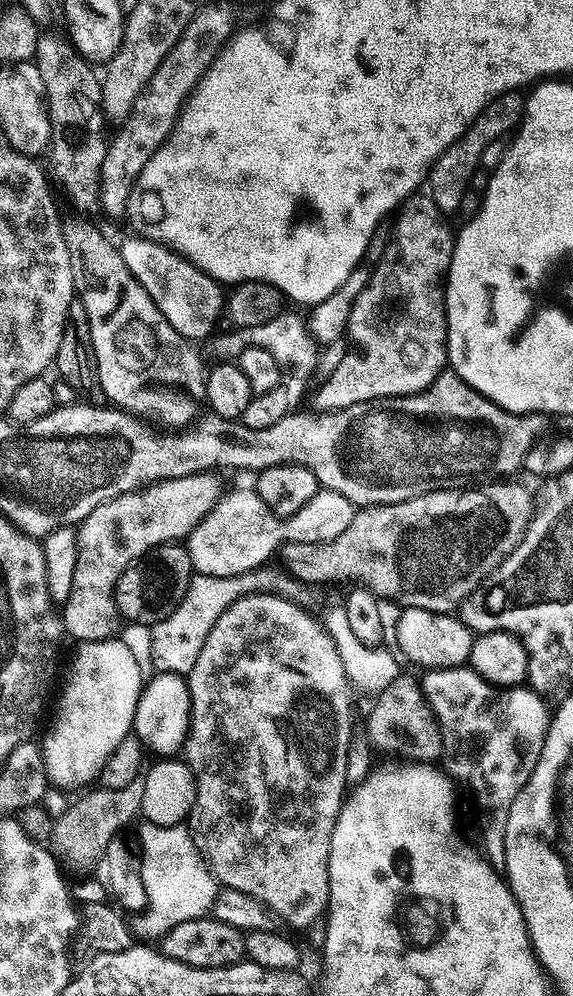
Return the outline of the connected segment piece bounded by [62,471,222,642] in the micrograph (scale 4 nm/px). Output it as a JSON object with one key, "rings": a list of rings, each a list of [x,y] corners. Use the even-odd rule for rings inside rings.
{"rings":[[[215,471],[210,472],[195,472],[189,476],[183,476],[182,478],[174,478],[173,480],[160,480],[157,484],[149,484],[146,488],[140,488],[137,492],[127,492],[122,494],[118,498],[113,500],[107,500],[102,502],[102,506],[98,506],[94,510],[90,510],[90,514],[86,519],[81,520],[78,525],[77,536],[77,568],[74,570],[73,585],[70,586],[70,592],[63,597],[62,603],[62,619],[64,621],[64,631],[70,637],[73,636],[73,641],[83,642],[85,640],[111,640],[121,631],[122,617],[118,606],[116,605],[116,584],[120,580],[120,575],[124,573],[128,568],[133,567],[134,562],[139,556],[149,555],[150,550],[155,549],[158,544],[166,544],[169,542],[180,542],[187,538],[195,527],[198,526],[204,518],[210,514],[212,508],[220,500],[222,495],[222,489],[220,489],[220,480]]]}

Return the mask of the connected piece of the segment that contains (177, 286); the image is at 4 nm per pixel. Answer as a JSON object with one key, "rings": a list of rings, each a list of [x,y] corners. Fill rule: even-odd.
{"rings":[[[144,234],[126,237],[118,244],[118,251],[122,262],[126,262],[126,270],[130,270],[130,274],[134,274],[146,294],[150,294],[154,306],[162,310],[166,322],[170,322],[170,326],[174,326],[174,330],[178,330],[178,334],[182,334],[187,340],[203,341],[204,330],[198,320],[206,318],[212,324],[217,321],[226,302],[221,285],[185,260],[179,251],[169,248],[167,244],[160,244],[157,240],[150,240]],[[214,302],[221,308],[214,308]]]}

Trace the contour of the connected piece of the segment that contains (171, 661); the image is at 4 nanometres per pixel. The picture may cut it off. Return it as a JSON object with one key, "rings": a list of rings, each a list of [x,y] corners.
{"rings":[[[193,575],[191,586],[179,606],[151,627],[152,656],[157,673],[170,672],[186,676],[193,669],[210,630],[227,610],[224,607],[224,577]]]}

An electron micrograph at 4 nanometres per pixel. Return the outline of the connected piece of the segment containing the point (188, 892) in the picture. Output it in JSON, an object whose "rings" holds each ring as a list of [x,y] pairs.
{"rings":[[[146,822],[142,826],[146,846],[140,854],[141,878],[148,895],[148,907],[142,916],[144,920],[134,924],[134,928],[137,933],[159,938],[178,926],[178,922],[193,920],[211,909],[214,881],[185,825],[160,827]]]}

